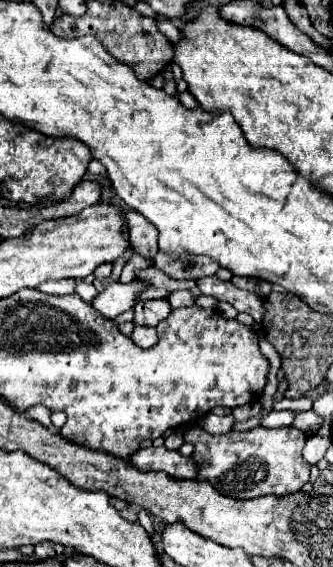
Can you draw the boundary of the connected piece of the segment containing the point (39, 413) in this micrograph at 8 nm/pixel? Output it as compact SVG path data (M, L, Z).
M38 404L38 405L30 407L27 410L27 414L32 419L38 421L42 425L49 427L50 426L51 411L46 408L47 408L46 406L44 406L42 404Z

